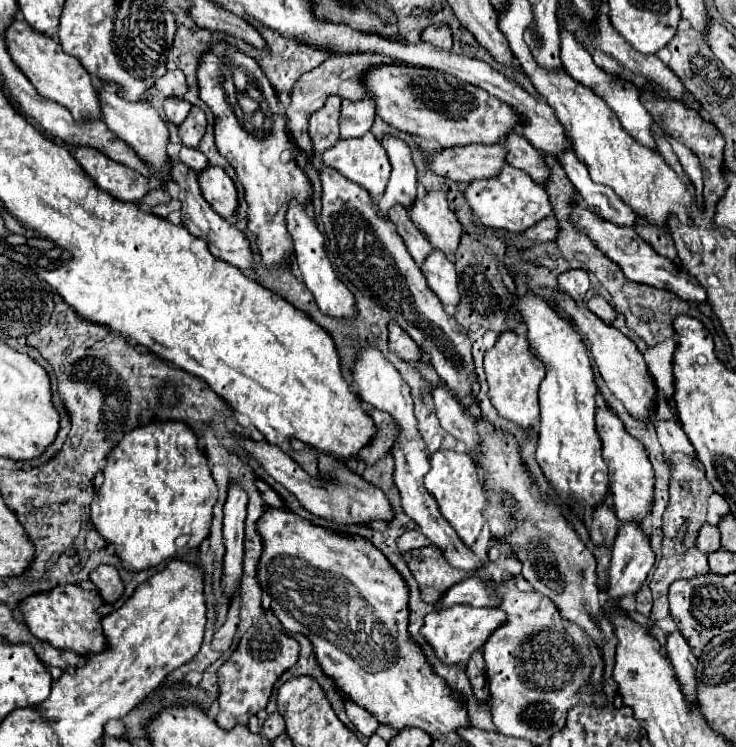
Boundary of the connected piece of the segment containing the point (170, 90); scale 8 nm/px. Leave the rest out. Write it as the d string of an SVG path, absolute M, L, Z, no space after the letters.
M181 69L167 71L167 73L155 83L155 89L157 89L159 93L163 93L165 97L169 97L169 95L177 95L177 97L181 97L181 95L187 91L185 75L181 73Z

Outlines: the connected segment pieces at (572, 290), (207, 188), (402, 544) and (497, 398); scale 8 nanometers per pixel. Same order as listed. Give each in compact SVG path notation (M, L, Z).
M569 269L557 277L559 289L569 293L577 303L583 303L589 289L589 273L585 269Z
M207 165L205 173L197 173L199 187L203 191L203 197L207 203L225 219L231 219L237 207L237 191L229 175L217 167L217 165Z
M419 529L407 531L403 537L397 539L397 549L401 553L407 553L407 551L417 549L417 547L425 547L425 545L429 545L429 539L423 533L419 533Z
M505 331L499 335L493 349L485 353L485 373L489 383L489 397L497 413L515 425L533 427L539 419L539 385L545 379L545 367L541 361L531 353L529 341L523 335L513 331Z

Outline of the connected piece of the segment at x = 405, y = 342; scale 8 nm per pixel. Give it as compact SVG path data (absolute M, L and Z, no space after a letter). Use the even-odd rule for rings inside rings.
M389 321L389 351L397 353L397 357L401 357L403 361L419 361L421 359L421 349L417 347L417 343L393 321Z

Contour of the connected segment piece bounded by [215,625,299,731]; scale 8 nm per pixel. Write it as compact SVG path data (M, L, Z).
M269 625L251 627L239 641L239 647L231 653L231 657L217 671L219 685L219 715L217 725L221 729L233 729L235 725L247 725L247 721L269 705L273 685L281 677L283 671L291 669L297 663L299 643L279 629L271 629Z

